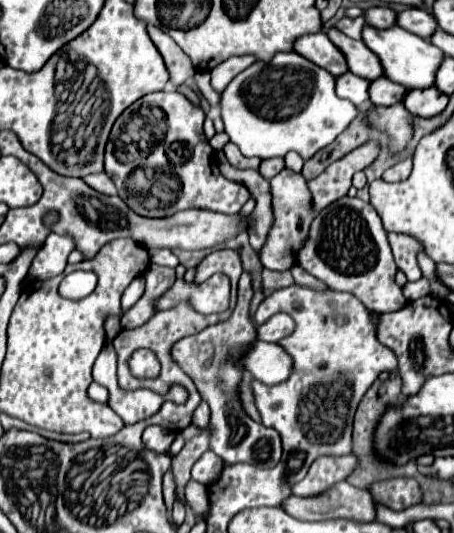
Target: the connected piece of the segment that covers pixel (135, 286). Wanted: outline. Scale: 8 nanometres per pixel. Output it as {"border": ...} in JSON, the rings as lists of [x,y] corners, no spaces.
{"border":[[[144,275],[136,277],[128,285],[128,289],[124,291],[124,295],[122,295],[122,311],[128,311],[142,297],[142,293],[144,293]]]}

